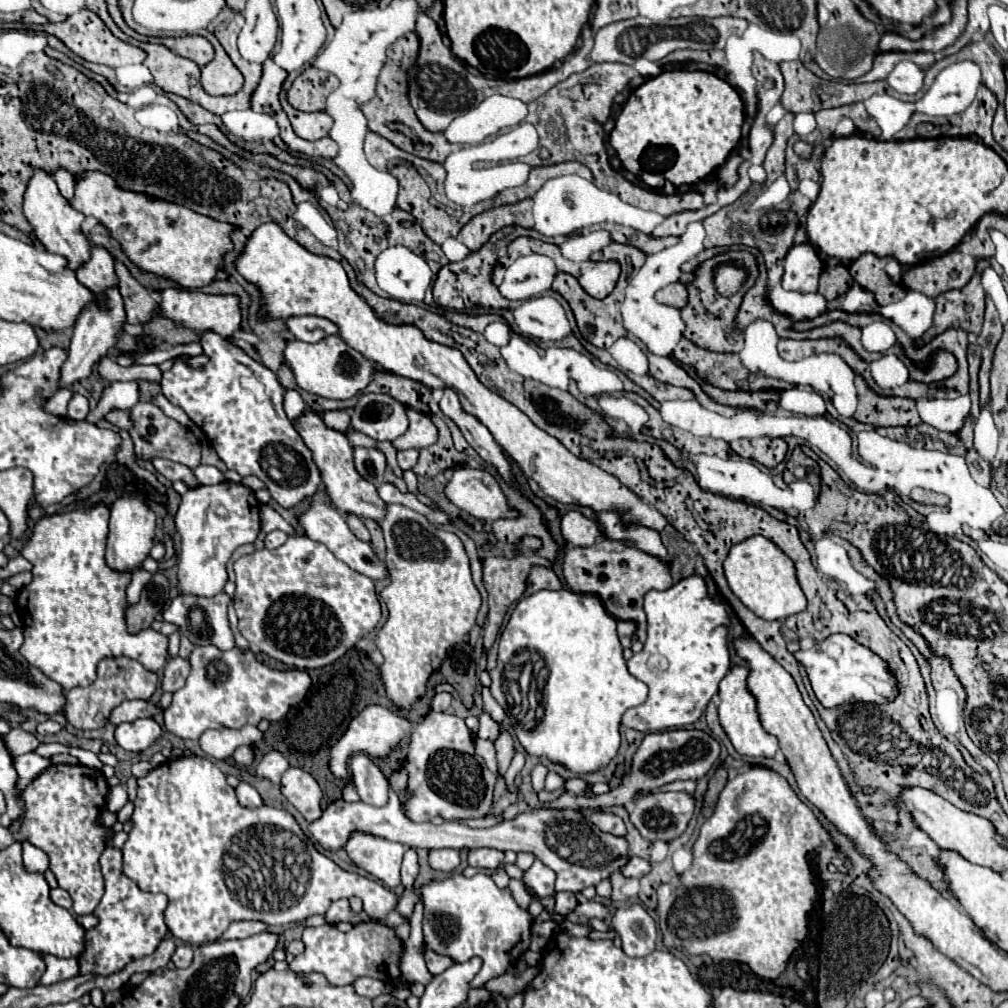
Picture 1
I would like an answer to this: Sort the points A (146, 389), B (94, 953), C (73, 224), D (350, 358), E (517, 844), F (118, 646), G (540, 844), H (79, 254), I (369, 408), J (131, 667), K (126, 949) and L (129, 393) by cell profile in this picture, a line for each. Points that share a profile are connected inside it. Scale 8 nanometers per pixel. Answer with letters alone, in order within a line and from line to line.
A
B K
C H
D
E G
F
I
J
L

